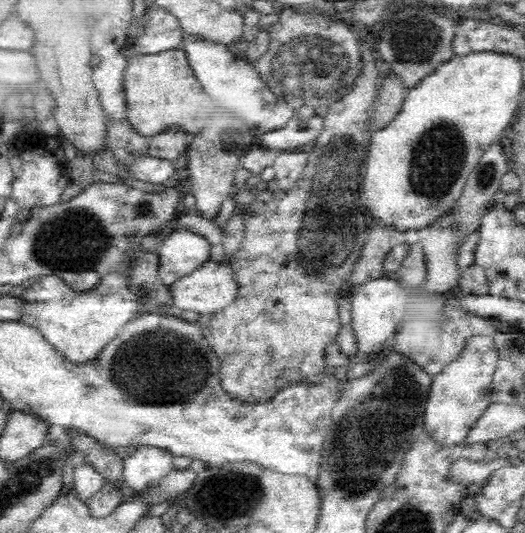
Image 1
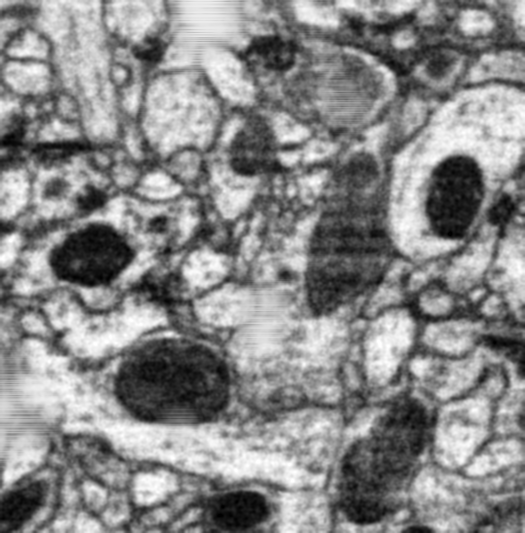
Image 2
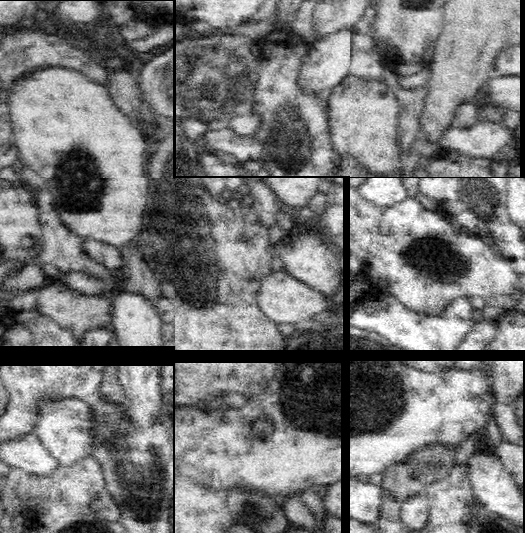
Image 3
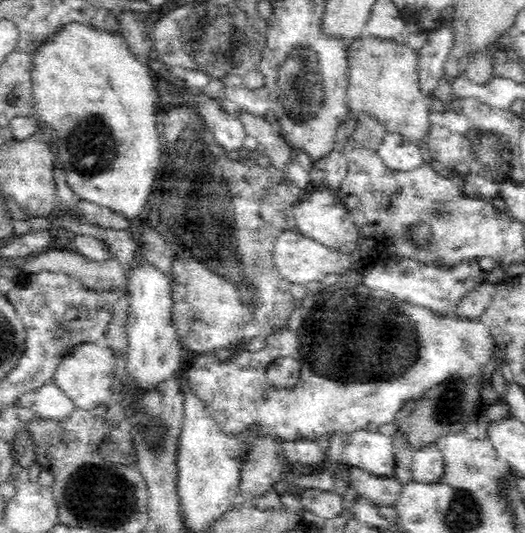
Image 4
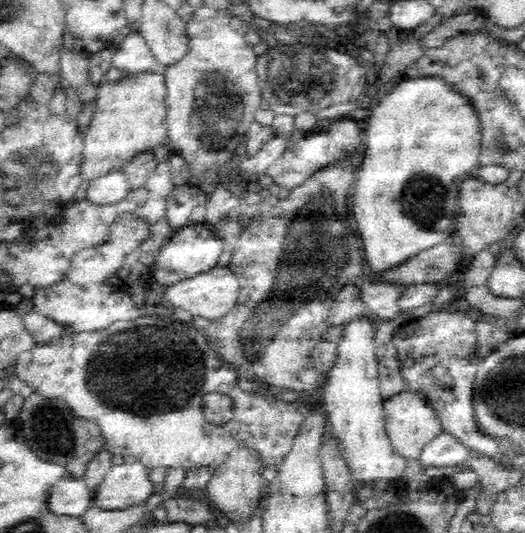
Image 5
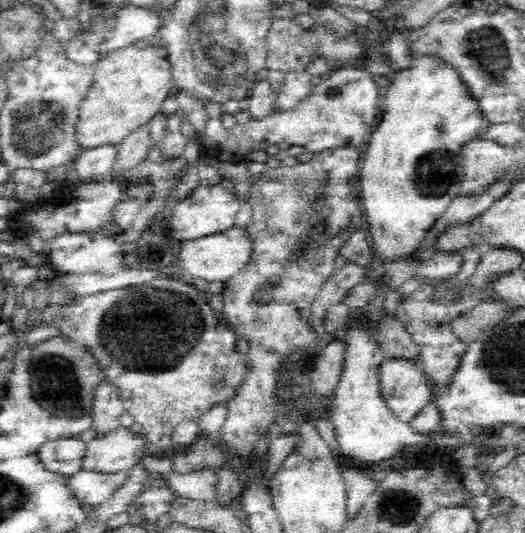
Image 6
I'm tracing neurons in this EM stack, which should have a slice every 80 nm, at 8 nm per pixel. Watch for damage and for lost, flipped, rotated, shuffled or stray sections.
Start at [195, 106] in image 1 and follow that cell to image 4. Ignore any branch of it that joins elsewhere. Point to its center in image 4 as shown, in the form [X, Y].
[382, 77]

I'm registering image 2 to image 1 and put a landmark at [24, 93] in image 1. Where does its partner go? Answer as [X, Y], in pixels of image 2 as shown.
[46, 105]

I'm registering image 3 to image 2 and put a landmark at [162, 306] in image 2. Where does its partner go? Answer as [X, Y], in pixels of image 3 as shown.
[363, 306]

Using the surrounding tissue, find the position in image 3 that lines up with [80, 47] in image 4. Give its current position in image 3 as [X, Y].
[66, 96]

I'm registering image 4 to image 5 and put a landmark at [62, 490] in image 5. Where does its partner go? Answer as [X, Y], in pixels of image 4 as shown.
[435, 462]

